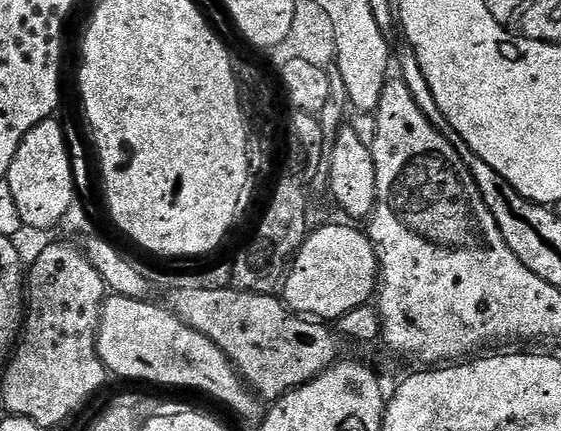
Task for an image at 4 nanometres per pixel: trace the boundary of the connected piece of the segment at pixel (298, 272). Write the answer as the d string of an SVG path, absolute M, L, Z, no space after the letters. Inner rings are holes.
M342 223L312 227L291 261L281 299L292 313L320 322L338 322L349 310L372 303L379 287L379 259L375 247L362 227Z

